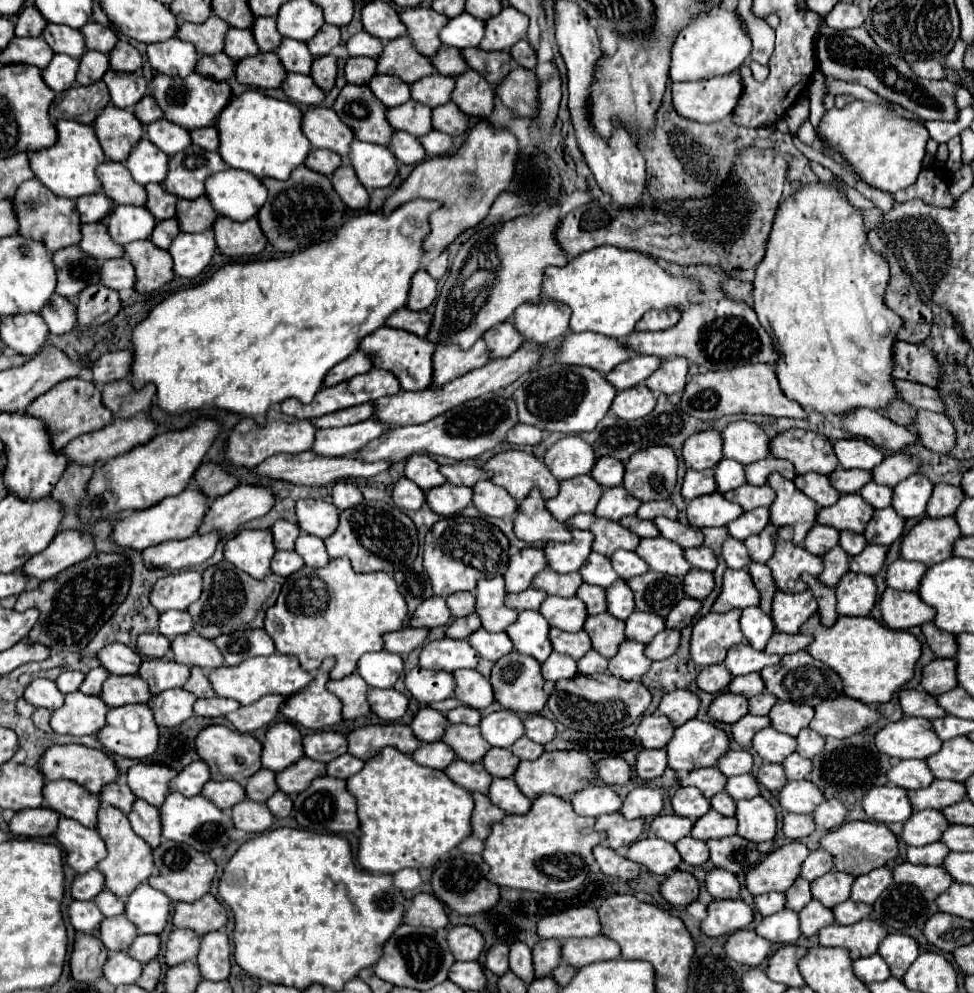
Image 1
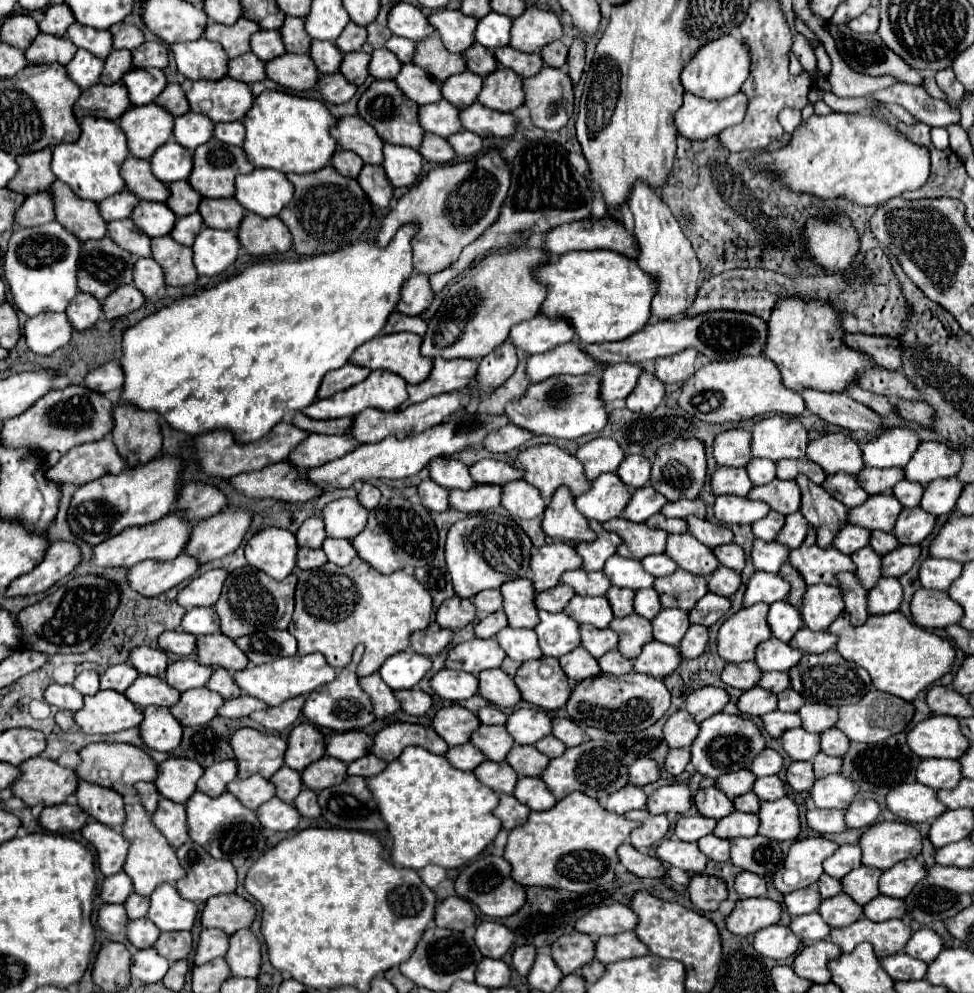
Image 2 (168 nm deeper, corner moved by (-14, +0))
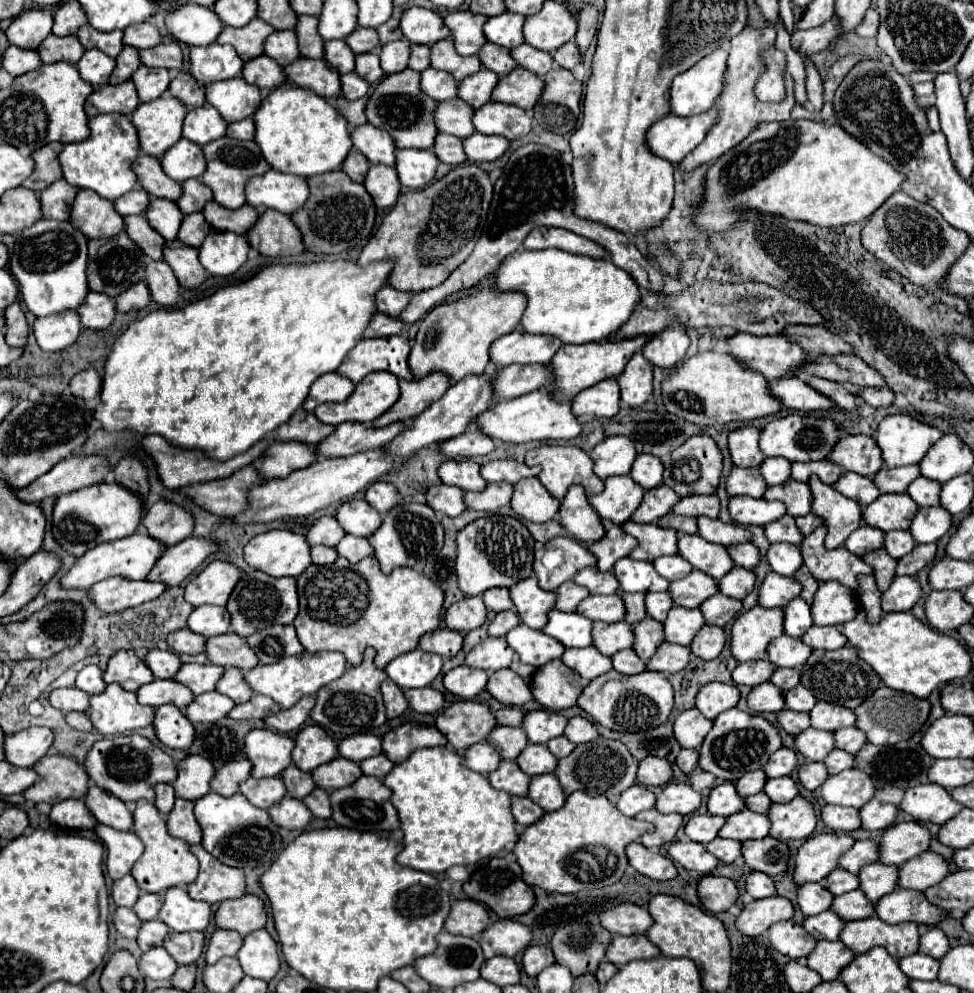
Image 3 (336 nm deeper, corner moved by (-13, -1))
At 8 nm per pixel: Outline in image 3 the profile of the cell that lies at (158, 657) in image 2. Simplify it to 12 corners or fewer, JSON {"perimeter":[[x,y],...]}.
{"perimeter":[[148,651],[144,663],[158,679],[172,679],[182,665],[176,653]]}

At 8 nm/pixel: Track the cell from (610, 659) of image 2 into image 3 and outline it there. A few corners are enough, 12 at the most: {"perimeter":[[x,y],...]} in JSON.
{"perimeter":[[632,649],[612,655],[612,665],[622,675],[646,669]]}

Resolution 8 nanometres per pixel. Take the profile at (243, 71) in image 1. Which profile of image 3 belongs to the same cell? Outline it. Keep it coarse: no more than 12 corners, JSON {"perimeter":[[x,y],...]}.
{"perimeter":[[298,57],[288,81],[320,97],[340,97],[340,75],[324,59]]}

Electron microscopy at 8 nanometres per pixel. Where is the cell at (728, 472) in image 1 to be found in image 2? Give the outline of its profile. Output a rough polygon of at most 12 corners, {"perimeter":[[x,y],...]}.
{"perimeter":[[753,458],[747,464],[755,486],[777,478],[777,466],[767,458]]}

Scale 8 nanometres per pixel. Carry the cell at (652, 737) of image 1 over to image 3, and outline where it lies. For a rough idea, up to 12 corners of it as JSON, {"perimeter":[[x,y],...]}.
{"perimeter":[[698,709],[674,721],[674,737],[686,749],[700,747],[712,721]]}

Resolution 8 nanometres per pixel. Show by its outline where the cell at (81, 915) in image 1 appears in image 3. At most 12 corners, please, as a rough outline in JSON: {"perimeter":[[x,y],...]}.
{"perimeter":[[118,907],[112,923],[120,935],[136,937],[142,921],[128,907]]}

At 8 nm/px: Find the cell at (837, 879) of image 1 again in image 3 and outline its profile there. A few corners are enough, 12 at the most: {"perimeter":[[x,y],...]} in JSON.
{"perimeter":[[870,863],[858,871],[860,889],[876,903],[896,889],[898,867]]}

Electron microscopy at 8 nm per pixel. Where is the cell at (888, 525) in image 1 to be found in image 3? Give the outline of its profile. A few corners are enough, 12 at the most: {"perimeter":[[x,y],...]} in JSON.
{"perimeter":[[942,507],[914,515],[910,535],[934,543],[948,533],[952,517]]}

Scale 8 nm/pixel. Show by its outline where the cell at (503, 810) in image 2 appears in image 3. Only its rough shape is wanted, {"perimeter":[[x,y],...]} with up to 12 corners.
{"perimeter":[[512,797],[518,825],[532,825],[542,809],[528,797]]}

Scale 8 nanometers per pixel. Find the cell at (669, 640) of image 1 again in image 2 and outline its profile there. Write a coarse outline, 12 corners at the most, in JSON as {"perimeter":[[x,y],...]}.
{"perimeter":[[693,624],[679,644],[683,658],[697,658],[709,644],[707,628]]}

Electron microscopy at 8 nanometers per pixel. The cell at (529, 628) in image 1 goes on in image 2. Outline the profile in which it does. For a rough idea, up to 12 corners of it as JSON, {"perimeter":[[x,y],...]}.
{"perimeter":[[539,610],[539,646],[561,658],[581,644],[579,622]]}

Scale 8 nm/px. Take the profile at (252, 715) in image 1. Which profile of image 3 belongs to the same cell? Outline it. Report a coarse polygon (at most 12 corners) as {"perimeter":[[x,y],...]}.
{"perimeter":[[312,695],[294,707],[266,717],[264,723],[278,733],[290,733],[306,723],[316,703]]}

